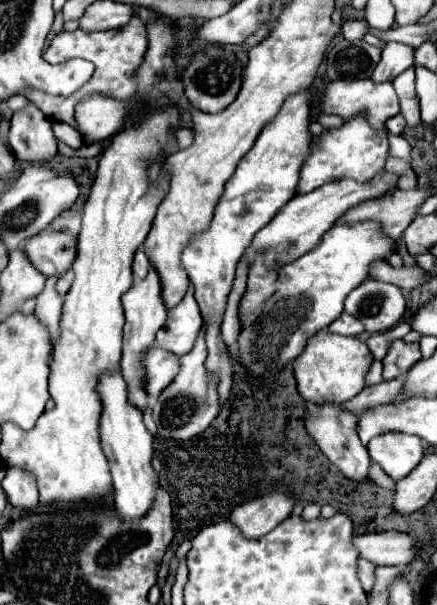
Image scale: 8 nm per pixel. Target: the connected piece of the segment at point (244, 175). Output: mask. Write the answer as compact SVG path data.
M303 88L285 100L279 114L263 128L255 146L241 158L235 174L227 180L225 192L215 206L211 228L203 232L203 236L195 236L181 256L183 268L195 286L195 300L205 324L205 342L209 350L205 368L219 378L219 406L227 404L233 386L233 368L229 350L221 338L221 322L227 308L227 296L235 280L235 266L243 252L251 246L255 232L267 226L275 212L279 212L279 208L297 194L299 170L311 152L309 114L311 88Z

